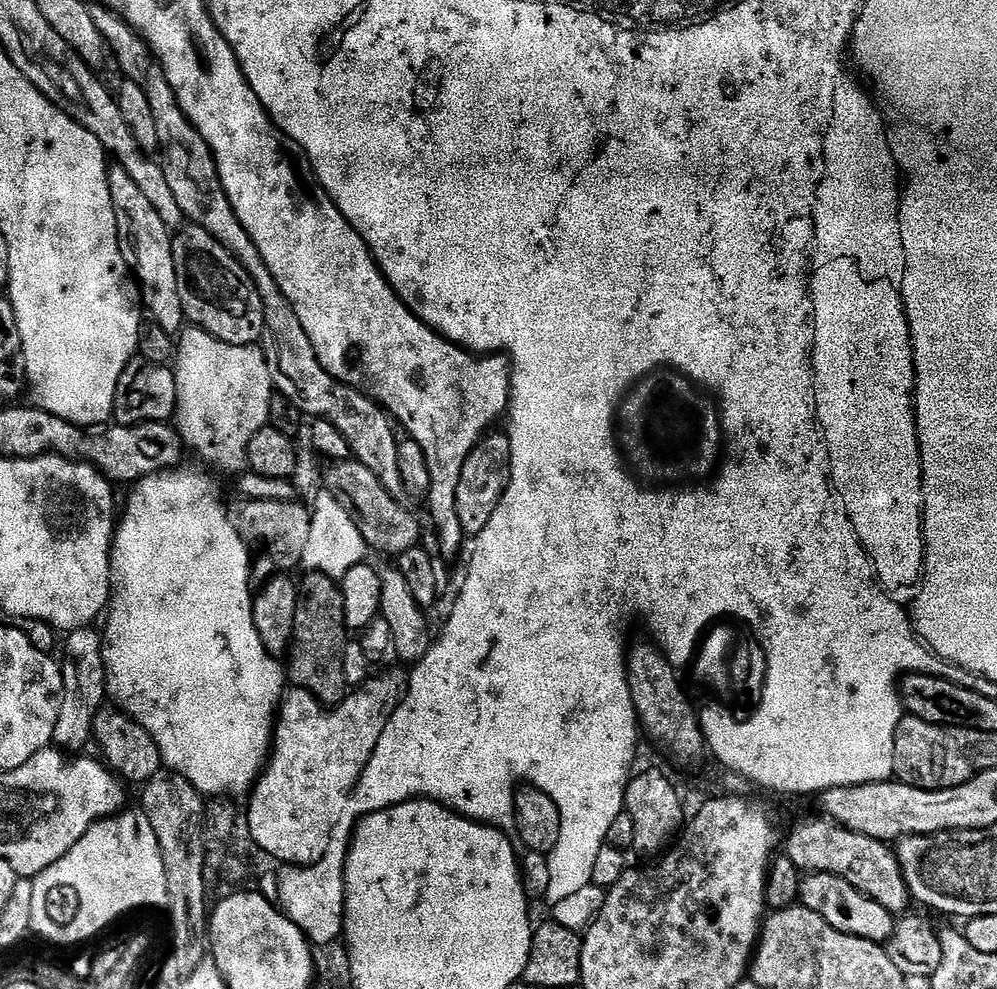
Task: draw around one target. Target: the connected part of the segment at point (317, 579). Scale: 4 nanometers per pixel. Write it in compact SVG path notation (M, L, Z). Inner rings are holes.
M308 572L305 577L305 580L303 581L301 579L298 584L300 597L298 598L298 610L294 614L294 634L292 635L292 646L290 649L290 657L292 656L292 661L289 663L287 662L286 668L290 673L291 683L295 685L295 687L305 688L315 700L320 701L320 703L325 706L335 706L341 704L345 696L349 695L350 692L350 687L346 678L346 670L344 669L344 660L346 657L346 651L344 651L344 632L346 633L346 625L344 621L343 590L341 585L337 583L333 577L322 574L321 572Z

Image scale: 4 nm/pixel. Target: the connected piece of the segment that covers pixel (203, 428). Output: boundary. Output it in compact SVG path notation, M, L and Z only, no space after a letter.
M195 326L187 332L184 356L177 355L174 360L175 431L210 467L239 473L239 468L248 462L250 438L269 423L268 415L272 412L274 385L267 355L251 344L234 346L222 342Z

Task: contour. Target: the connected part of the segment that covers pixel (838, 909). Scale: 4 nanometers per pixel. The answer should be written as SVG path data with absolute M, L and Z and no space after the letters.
M808 872L801 879L799 903L803 907L814 910L814 914L821 916L834 930L857 936L863 940L873 940L878 945L892 939L892 932L896 928L893 913L886 911L878 902L874 902L866 894L862 894L846 878L840 878L834 873Z

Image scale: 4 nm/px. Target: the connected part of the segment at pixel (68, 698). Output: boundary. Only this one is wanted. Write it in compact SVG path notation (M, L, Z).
M89 626L67 633L63 637L62 648L63 644L64 660L60 664L60 673L64 679L64 692L60 695L58 726L54 726L52 744L65 753L80 754L90 744L92 722L106 704L108 671L104 668L104 641L101 633Z

